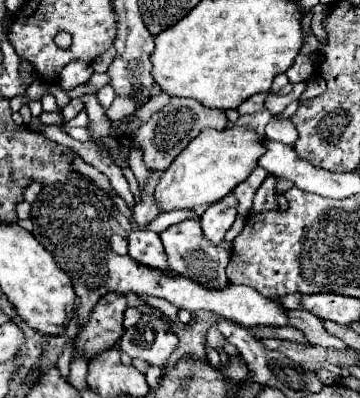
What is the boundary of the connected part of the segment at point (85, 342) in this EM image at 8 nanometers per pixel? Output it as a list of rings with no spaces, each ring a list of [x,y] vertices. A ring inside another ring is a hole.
[[[107,293],[95,309],[87,325],[79,331],[75,339],[75,353],[87,353],[89,357],[113,347],[123,335],[123,311],[127,301],[123,295]]]

